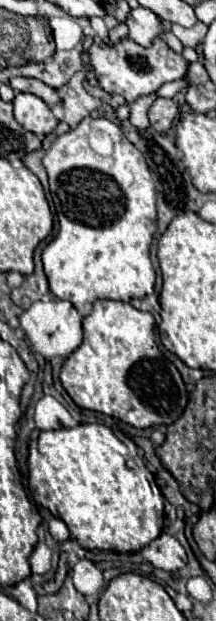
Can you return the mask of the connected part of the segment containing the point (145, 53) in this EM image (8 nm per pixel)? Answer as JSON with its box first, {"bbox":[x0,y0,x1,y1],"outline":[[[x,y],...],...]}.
{"bbox":[89,38,187,104],"outline":[[[123,38],[119,44],[107,44],[103,48],[93,44],[89,48],[89,54],[99,86],[111,94],[125,96],[127,104],[131,104],[139,96],[159,90],[161,84],[181,80],[187,74],[187,62],[179,54],[175,54],[161,38],[155,38],[151,48],[143,48],[129,38]]]}

